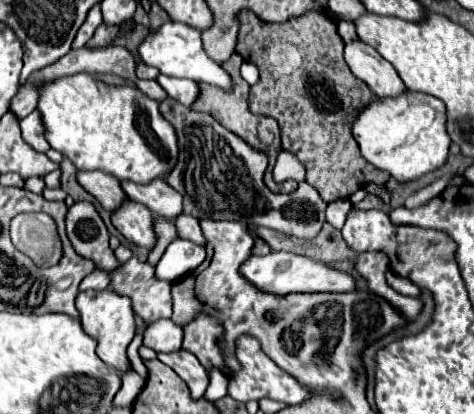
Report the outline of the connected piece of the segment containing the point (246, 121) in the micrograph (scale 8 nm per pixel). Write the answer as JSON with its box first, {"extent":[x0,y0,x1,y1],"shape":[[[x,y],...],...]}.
{"extent":[191,51,297,193],"shape":[[[237,51],[223,63],[225,71],[229,71],[229,75],[233,75],[233,81],[235,81],[235,89],[233,89],[231,93],[225,93],[225,91],[217,89],[217,87],[201,85],[201,99],[197,99],[197,105],[193,105],[191,109],[193,109],[193,111],[201,111],[201,113],[209,113],[209,115],[215,117],[225,129],[229,129],[229,131],[233,131],[235,135],[239,135],[239,137],[241,137],[245,143],[249,143],[253,149],[265,153],[265,155],[269,157],[269,167],[267,167],[267,171],[265,171],[265,185],[267,185],[273,193],[291,193],[291,191],[297,189],[297,181],[287,179],[287,181],[283,181],[283,183],[275,183],[275,181],[273,181],[273,175],[271,175],[273,165],[275,165],[275,159],[277,159],[277,155],[279,155],[279,151],[281,151],[281,129],[279,129],[279,125],[277,125],[275,119],[271,119],[271,117],[261,117],[261,115],[253,115],[253,113],[249,111],[249,103],[247,103],[247,101],[249,101],[249,89],[251,89],[251,87],[249,87],[249,85],[245,83],[245,79],[241,79],[241,75],[239,75],[241,63],[243,63],[243,57],[241,57]]]}

